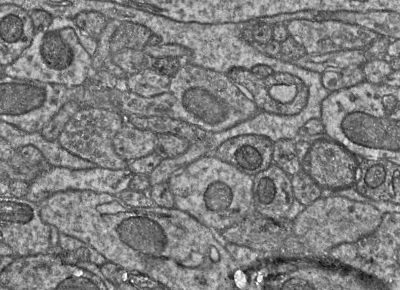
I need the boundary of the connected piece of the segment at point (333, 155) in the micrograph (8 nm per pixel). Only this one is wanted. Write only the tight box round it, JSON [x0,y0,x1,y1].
[302,143,356,188]

